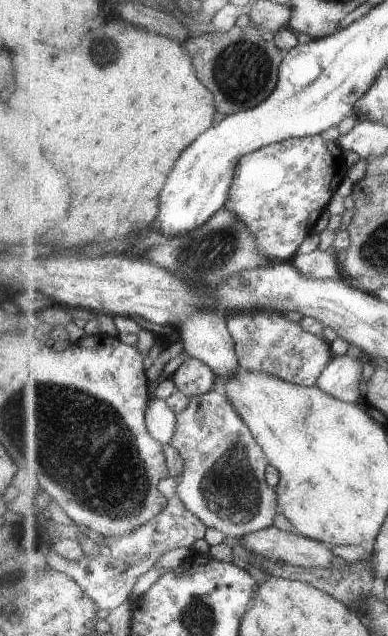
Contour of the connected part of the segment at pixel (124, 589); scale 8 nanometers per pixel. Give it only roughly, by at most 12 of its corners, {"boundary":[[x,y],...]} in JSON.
{"boundary":[[172,444],[159,485],[167,508],[133,534],[106,538],[79,562],[49,552],[101,609],[127,601],[139,576],[208,526],[185,506]]}

